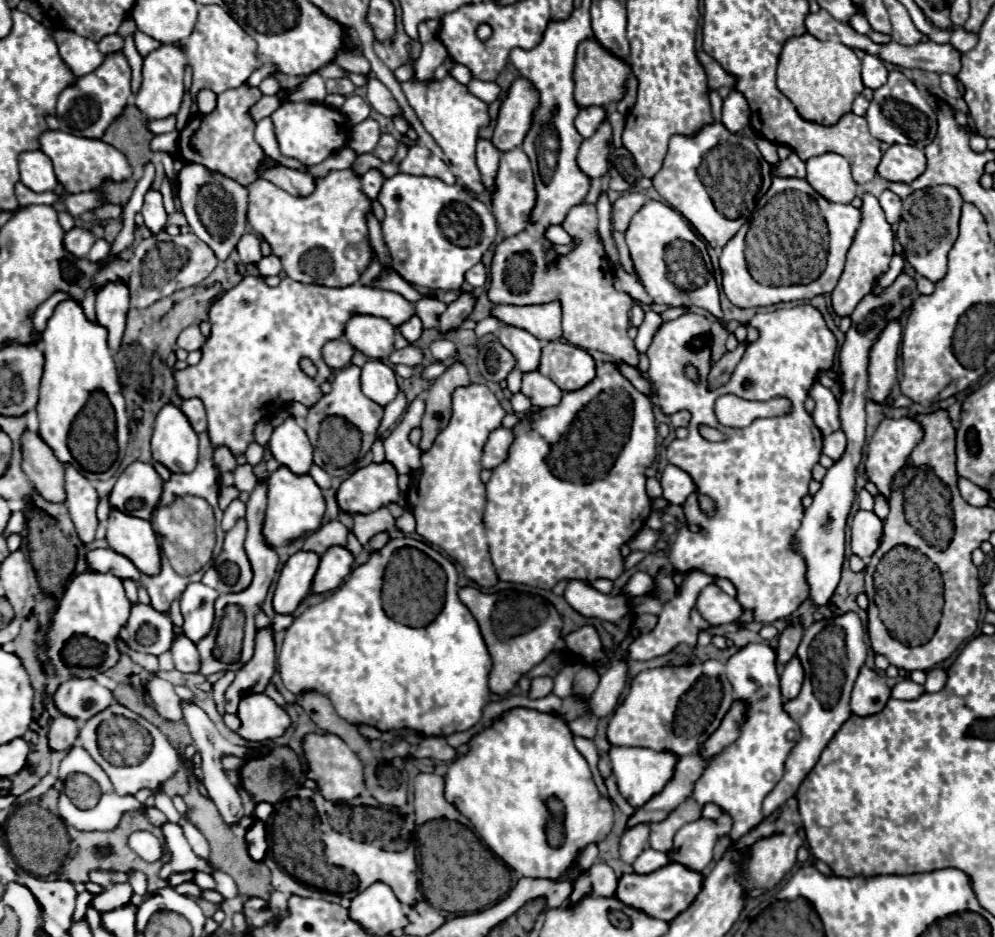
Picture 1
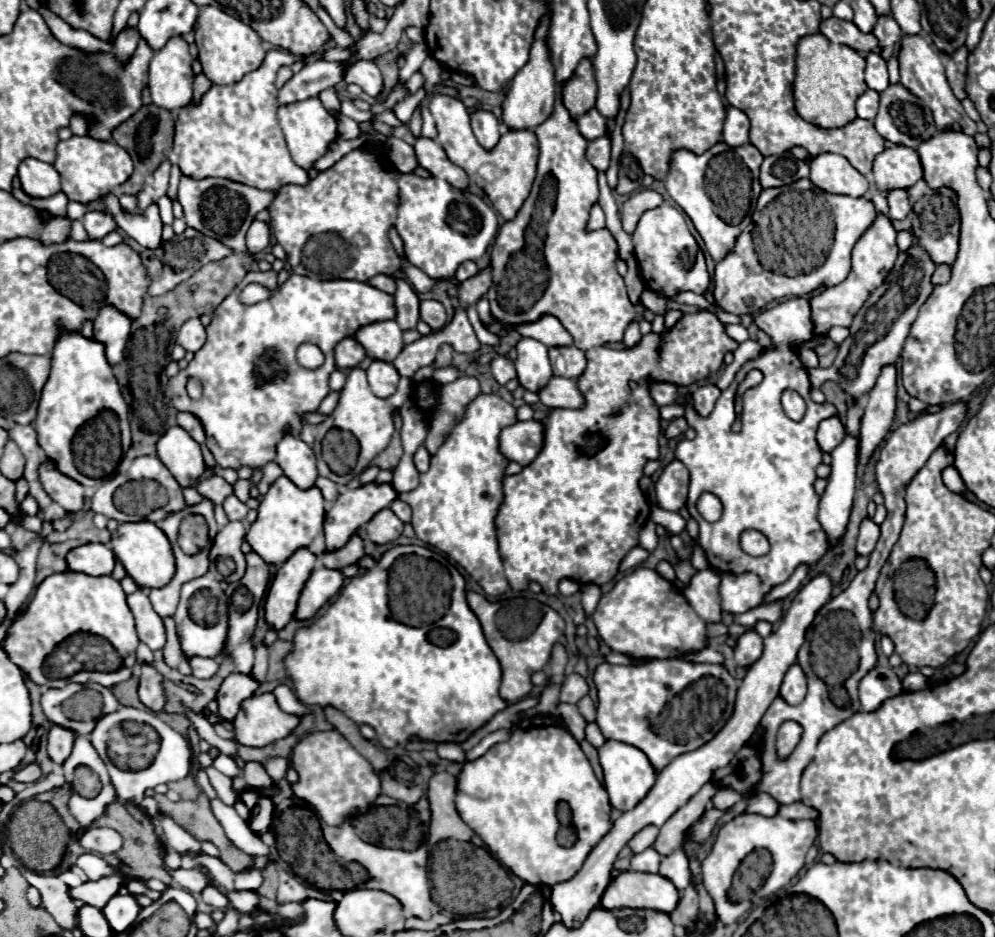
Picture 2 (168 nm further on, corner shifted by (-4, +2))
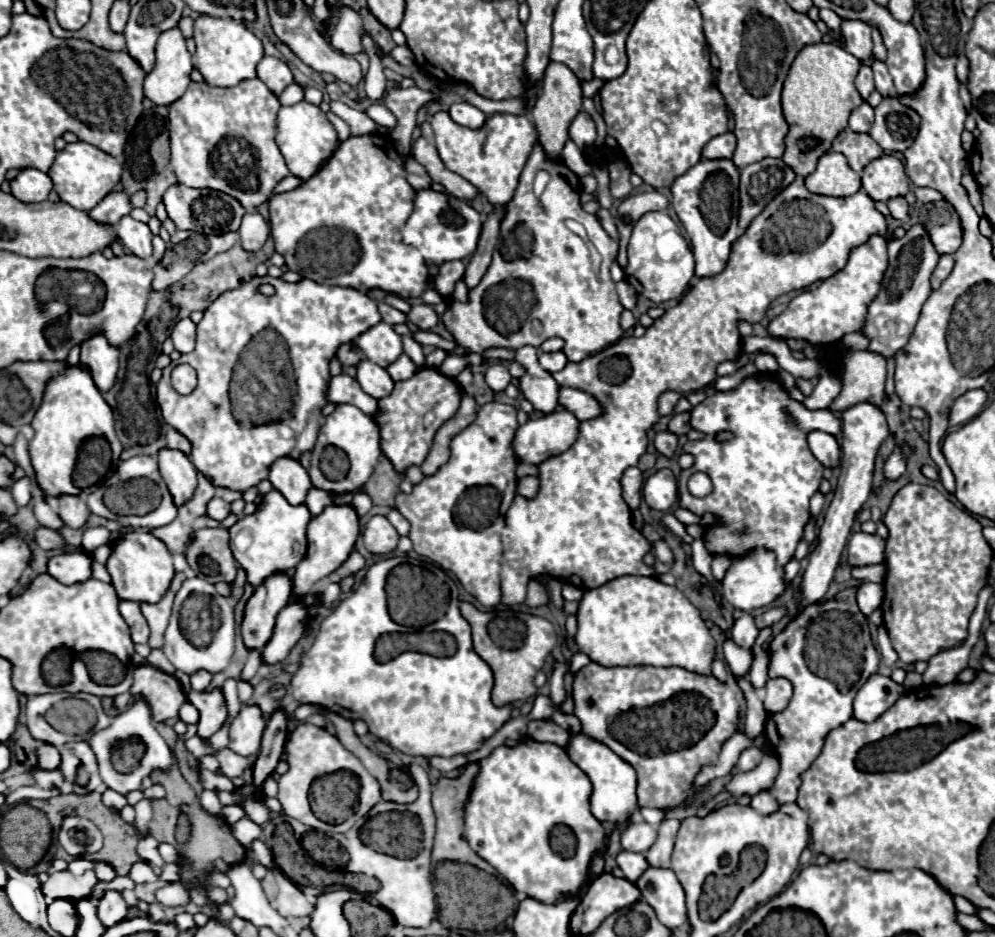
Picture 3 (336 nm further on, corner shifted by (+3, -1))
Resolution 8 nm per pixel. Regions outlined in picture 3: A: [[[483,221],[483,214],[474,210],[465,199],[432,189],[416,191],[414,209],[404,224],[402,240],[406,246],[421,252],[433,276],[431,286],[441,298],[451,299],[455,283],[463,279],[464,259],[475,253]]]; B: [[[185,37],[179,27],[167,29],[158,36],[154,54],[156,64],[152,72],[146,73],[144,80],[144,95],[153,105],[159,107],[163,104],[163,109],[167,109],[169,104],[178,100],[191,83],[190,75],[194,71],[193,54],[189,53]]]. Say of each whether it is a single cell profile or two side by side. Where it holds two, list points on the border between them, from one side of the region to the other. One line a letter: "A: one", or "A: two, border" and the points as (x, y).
A: two, border (463, 261), (461, 259), (445, 261), (437, 267), (433, 276)
B: one

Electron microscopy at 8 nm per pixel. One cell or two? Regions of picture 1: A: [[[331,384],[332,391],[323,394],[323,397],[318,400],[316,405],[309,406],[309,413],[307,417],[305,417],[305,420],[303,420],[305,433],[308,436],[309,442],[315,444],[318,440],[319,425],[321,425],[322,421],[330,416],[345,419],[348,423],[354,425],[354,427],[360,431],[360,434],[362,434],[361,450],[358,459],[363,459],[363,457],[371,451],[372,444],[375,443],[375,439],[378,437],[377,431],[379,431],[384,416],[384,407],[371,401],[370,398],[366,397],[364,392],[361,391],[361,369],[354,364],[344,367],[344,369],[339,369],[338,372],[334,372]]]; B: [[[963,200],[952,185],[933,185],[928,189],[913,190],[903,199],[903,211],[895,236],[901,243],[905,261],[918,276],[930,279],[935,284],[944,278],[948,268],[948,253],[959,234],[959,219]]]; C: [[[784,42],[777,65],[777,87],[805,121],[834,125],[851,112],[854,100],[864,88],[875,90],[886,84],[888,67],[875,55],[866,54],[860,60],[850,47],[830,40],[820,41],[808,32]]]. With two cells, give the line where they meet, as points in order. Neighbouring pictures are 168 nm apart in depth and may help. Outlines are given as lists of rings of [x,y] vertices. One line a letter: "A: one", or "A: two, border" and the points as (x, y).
A: one
B: one
C: two, border (861, 60), (860, 78), (865, 87)

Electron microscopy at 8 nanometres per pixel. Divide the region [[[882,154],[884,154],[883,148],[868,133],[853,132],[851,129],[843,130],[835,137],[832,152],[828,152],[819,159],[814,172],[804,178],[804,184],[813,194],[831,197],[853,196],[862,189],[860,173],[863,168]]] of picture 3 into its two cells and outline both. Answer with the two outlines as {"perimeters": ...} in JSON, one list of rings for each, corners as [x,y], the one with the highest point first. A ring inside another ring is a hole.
{"perimeters":[[[[851,129],[843,130],[835,137],[832,151],[845,156],[849,166],[857,173],[862,173],[869,162],[884,154],[883,148],[868,133],[853,132]]],[[[828,152],[819,159],[817,168],[804,178],[809,192],[822,196],[853,196],[862,189],[860,173],[855,172],[839,152]]]]}

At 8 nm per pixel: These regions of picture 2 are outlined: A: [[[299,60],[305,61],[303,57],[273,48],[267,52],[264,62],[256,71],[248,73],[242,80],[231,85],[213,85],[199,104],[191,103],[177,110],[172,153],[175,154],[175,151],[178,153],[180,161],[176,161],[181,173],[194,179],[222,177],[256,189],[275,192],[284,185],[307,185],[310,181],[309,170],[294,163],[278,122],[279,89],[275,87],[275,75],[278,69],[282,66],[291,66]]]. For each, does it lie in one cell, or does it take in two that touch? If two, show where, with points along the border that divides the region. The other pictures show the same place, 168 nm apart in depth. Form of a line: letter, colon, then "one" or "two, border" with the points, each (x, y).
A: one

